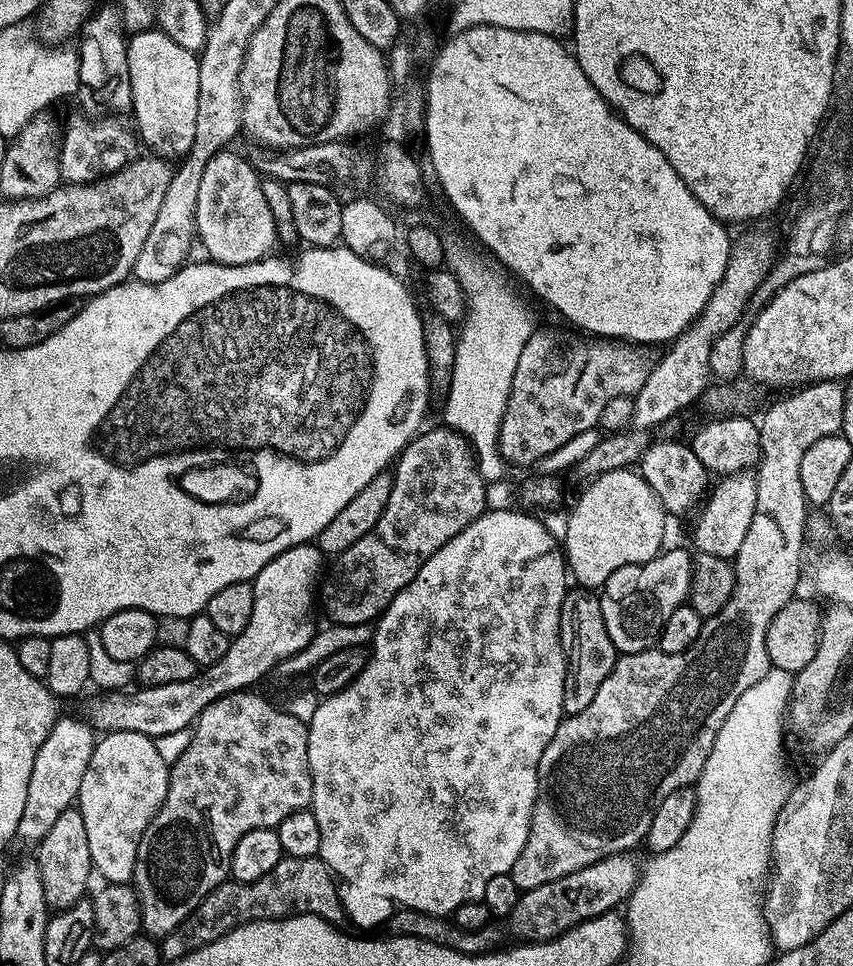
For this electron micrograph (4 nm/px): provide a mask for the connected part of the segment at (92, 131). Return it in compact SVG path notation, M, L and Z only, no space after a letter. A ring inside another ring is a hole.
M88 116L70 117L68 125L62 128L62 143L59 145L61 177L70 184L91 184L93 181L122 170L130 160L137 159L138 156L137 133L129 125L128 128L122 121L115 120L112 116L100 116L97 120L91 120Z

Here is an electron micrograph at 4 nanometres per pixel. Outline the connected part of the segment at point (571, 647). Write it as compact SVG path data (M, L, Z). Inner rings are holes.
M579 586L569 587L568 593L562 598L560 641L564 647L564 656L568 659L564 683L564 714L573 716L594 702L598 686L606 682L618 659L614 642L610 642L610 633L606 631L606 621L602 618L600 597L595 591Z

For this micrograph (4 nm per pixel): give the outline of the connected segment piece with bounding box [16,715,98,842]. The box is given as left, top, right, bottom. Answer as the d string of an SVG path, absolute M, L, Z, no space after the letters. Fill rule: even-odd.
M64 715L57 719L50 734L46 734L46 742L42 742L35 752L34 770L30 770L30 786L26 786L26 806L22 806L22 818L16 827L19 839L39 842L46 830L54 826L57 818L77 803L82 776L86 773L97 741L98 736L91 723L83 724L72 716Z

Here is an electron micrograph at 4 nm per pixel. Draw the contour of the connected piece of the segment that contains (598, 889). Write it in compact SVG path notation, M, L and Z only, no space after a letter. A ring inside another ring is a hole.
M628 852L607 856L590 866L582 866L582 870L574 870L574 874L566 874L554 882L534 886L534 890L520 892L510 923L527 941L552 940L582 922L619 909L636 889L641 871L641 865L636 865L635 858Z

